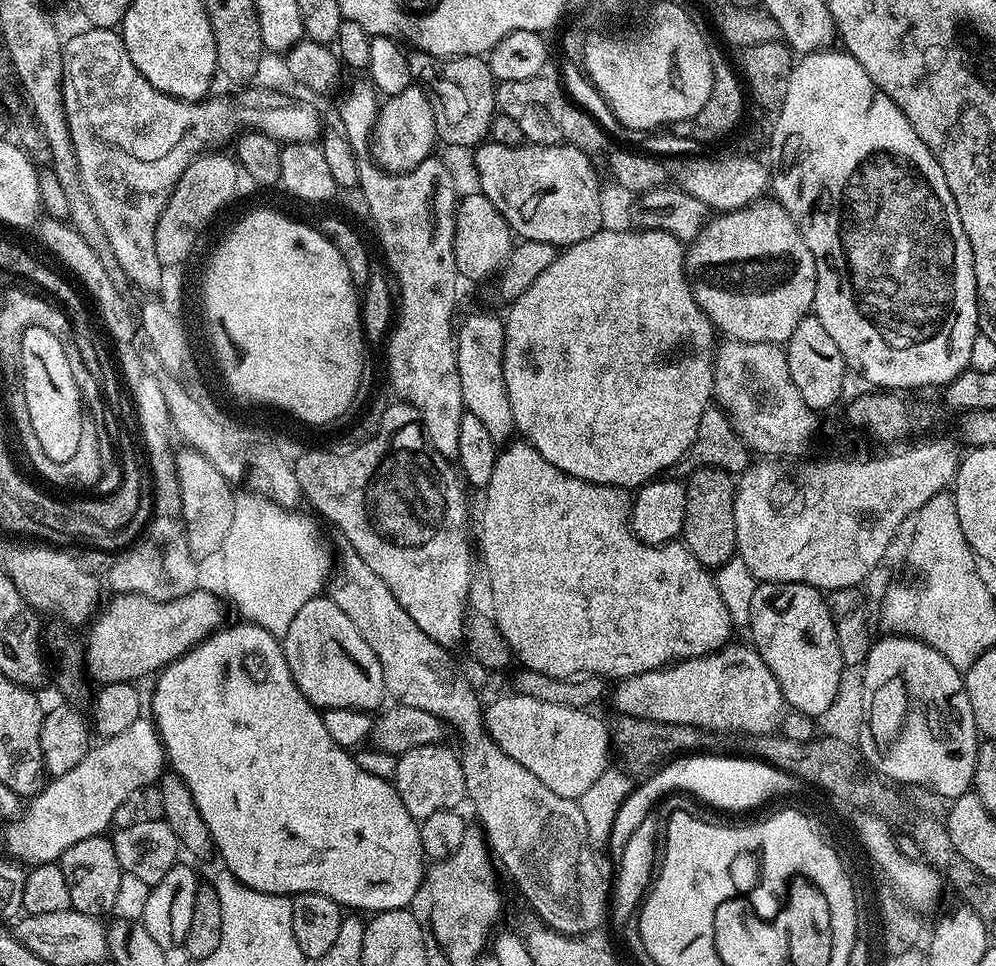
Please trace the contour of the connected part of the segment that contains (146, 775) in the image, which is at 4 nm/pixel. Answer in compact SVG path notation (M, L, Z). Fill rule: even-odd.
M147 719L136 720L134 726L122 730L122 734L101 739L97 748L96 745L89 747L86 758L82 758L74 770L49 779L43 789L27 801L28 809L25 807L22 814L7 825L8 833L4 836L8 843L7 855L28 866L50 864L59 861L60 855L70 850L74 842L107 833L108 823L115 818L116 811L139 788L155 785L165 771L164 741L155 723Z

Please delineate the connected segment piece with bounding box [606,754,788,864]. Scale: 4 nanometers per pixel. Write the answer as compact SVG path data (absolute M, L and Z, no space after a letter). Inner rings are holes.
M685 754L670 760L655 771L644 784L640 783L622 802L612 824L611 836L606 850L612 862L618 864L625 853L626 844L635 830L645 821L655 806L668 795L684 793L696 800L717 808L718 805L756 804L761 797L783 793L787 790L786 775L760 759L735 760L732 756L704 756L706 754Z

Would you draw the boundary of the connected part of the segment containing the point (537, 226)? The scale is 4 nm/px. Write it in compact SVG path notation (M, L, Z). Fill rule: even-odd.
M484 142L475 152L479 191L494 202L520 240L567 246L582 242L605 227L600 180L587 151L567 142L528 142L518 148Z

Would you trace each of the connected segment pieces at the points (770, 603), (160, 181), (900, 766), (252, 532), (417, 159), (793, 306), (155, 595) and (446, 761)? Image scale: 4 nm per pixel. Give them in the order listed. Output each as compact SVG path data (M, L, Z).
M757 583L746 628L747 631L752 631L751 647L756 649L762 662L766 662L770 674L774 674L783 697L788 696L805 710L825 708L827 700L834 702L845 662L838 650L834 622L825 593L821 589L811 588L808 584Z
M91 26L85 29L85 32L69 40L67 38L63 45L65 114L81 170L82 186L89 195L90 206L104 232L103 243L108 243L117 266L125 272L129 281L139 281L142 285L148 285L148 288L156 287L159 269L152 248L154 226L188 163L198 156L223 149L220 147L228 139L233 139L232 124L236 128L263 132L284 144L313 143L322 132L320 112L311 104L310 99L280 96L284 94L252 96L245 104L228 106L219 104L213 98L199 102L176 100L146 82L138 66L134 66L119 31Z
M889 635L887 639L877 639L873 643L862 665L865 678L865 720L860 744L862 754L868 761L875 761L878 770L889 781L933 788L938 795L948 796L949 801L969 795L976 765L978 729L961 669L950 666L950 662L946 662L938 650L920 640L894 635Z
M264 494L256 496L236 496L234 522L230 522L230 534L222 549L224 556L224 588L228 591L227 599L236 603L243 619L249 624L256 624L272 636L282 638L294 622L294 614L306 606L315 596L325 591L334 568L334 556L330 544L324 541L320 528L301 510L284 508Z
M413 86L402 91L401 94L387 97L381 103L376 121L370 130L369 153L381 171L400 175L429 159L433 153L431 150L434 142L437 143L437 140L436 123L429 98L422 88Z
M761 198L745 205L744 208L734 208L730 212L721 212L713 215L704 224L696 238L687 245L684 253L684 272L688 276L688 282L692 285L692 293L698 302L698 306L708 315L709 320L717 329L725 332L728 340L741 340L742 342L762 342L763 344L783 345L797 329L798 324L813 311L814 290L816 289L816 263L814 254L810 254L810 246L802 238L798 226L790 218L790 214L780 201L775 198Z
M153 515L144 531L115 556L116 561L108 568L108 584L113 593L129 592L151 600L173 600L197 591L198 561L192 556L183 523L175 516Z
M443 743L418 746L414 750L404 752L397 759L396 779L394 781L396 793L402 798L402 806L406 806L406 810L410 810L410 814L417 822L430 818L430 814L438 814L438 810L446 810L447 808L456 810L461 807L460 803L465 803L466 793L460 757L453 749L451 752L450 749L444 747Z

